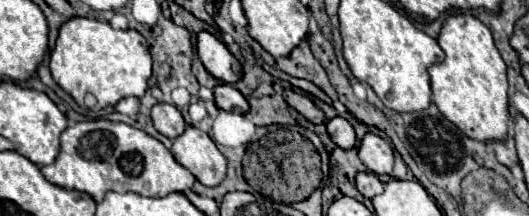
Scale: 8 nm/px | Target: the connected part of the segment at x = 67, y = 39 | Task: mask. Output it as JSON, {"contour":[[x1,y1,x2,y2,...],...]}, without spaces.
{"contour":[[71,18,61,26,49,66,53,80,79,106,88,109,95,106,95,110,115,106,127,96,141,98,151,78,151,54,145,38,135,30,113,30,107,22,91,18]]}

